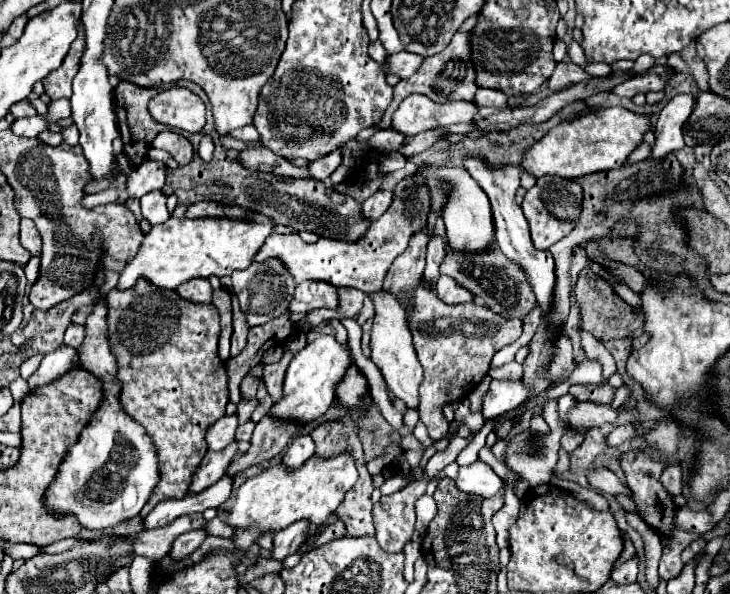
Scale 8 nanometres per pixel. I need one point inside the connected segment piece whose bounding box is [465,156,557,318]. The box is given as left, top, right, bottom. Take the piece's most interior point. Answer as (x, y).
(511, 229)

